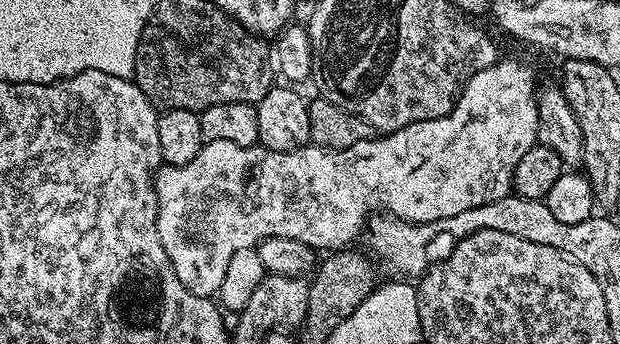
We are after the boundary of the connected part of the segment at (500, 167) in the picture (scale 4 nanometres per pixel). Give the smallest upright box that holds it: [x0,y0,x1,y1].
[153,57,538,298]

